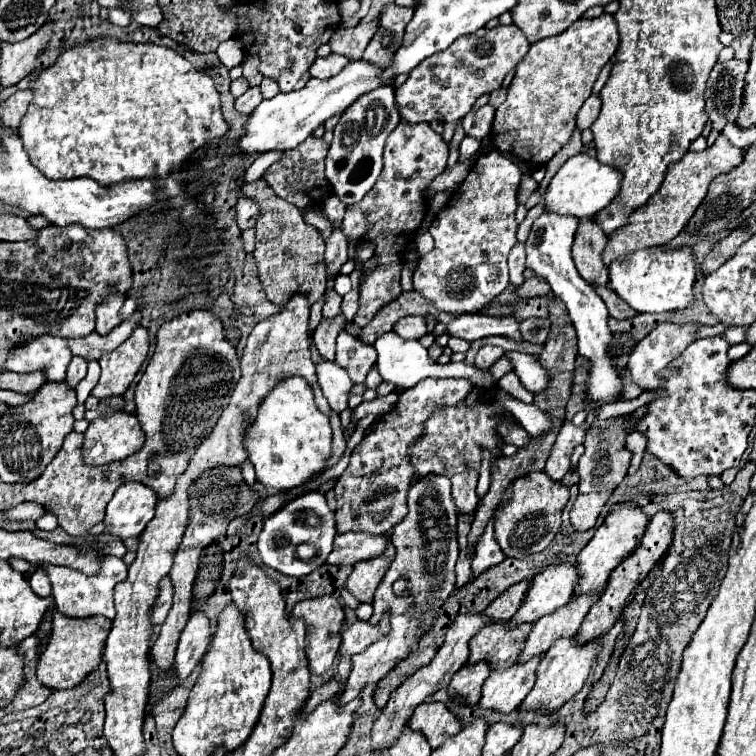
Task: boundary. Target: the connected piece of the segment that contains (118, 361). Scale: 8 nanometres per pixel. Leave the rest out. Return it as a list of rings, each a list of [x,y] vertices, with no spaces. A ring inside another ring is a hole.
[[[135,326],[127,342],[117,346],[113,352],[103,354],[103,358],[99,358],[101,378],[91,394],[97,398],[123,394],[127,386],[133,382],[141,364],[145,362],[147,352],[149,352],[147,330],[143,326]]]

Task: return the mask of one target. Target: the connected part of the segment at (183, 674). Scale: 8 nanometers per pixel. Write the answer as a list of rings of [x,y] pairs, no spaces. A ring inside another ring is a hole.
[[[197,610],[187,620],[187,626],[181,632],[177,654],[175,654],[175,670],[179,682],[185,680],[197,662],[203,658],[211,642],[211,624],[203,610]]]

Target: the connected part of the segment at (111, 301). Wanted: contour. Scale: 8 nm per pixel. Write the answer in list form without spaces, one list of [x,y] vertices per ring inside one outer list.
[[[107,286],[107,296],[103,298],[103,302],[99,302],[99,306],[95,308],[95,332],[105,336],[109,334],[117,324],[121,324],[119,318],[119,308],[123,306],[125,296],[119,294],[119,290],[115,290],[113,286]]]

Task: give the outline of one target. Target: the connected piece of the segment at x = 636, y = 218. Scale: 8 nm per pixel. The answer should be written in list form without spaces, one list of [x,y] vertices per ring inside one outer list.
[[[719,134],[719,138],[713,142],[713,146],[709,146],[703,152],[689,150],[675,166],[671,166],[671,170],[667,172],[663,184],[661,184],[661,190],[657,190],[655,196],[651,196],[641,208],[637,208],[629,216],[627,226],[623,226],[615,234],[611,234],[611,238],[603,250],[603,262],[609,266],[611,262],[625,258],[625,254],[633,254],[635,250],[643,250],[643,248],[651,248],[651,246],[665,246],[669,240],[673,240],[685,228],[685,224],[689,222],[689,218],[693,216],[693,212],[705,198],[711,180],[717,178],[719,174],[729,174],[729,170],[737,168],[741,162],[743,162],[743,152],[739,148],[735,148],[733,144],[729,144],[727,138],[723,138],[723,134]]]

